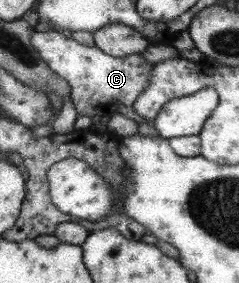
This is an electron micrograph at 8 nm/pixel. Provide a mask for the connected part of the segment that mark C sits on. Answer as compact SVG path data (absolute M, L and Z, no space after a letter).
M35 30L32 33L32 46L52 71L70 85L73 90L73 104L79 116L110 118L114 114L122 114L138 125L149 122L135 112L136 98L148 86L148 78L151 78L153 66L141 53L116 58L115 55L100 50L95 44L86 46L84 43L76 42L72 37L65 37L56 30L46 32Z

